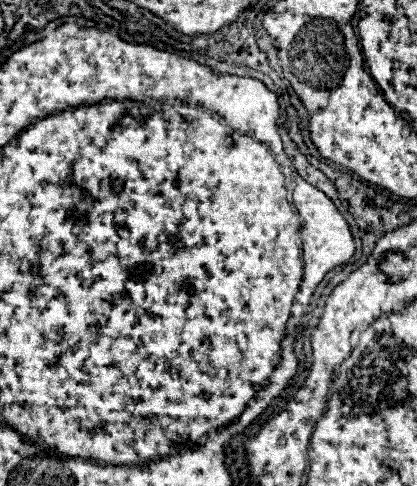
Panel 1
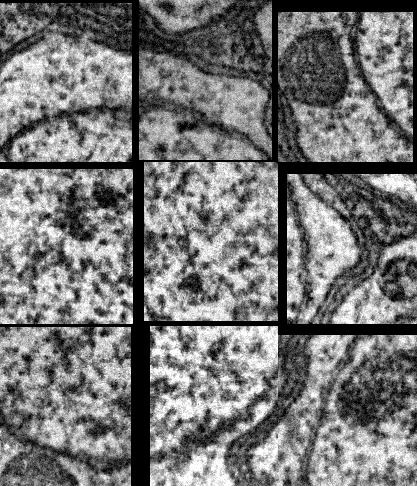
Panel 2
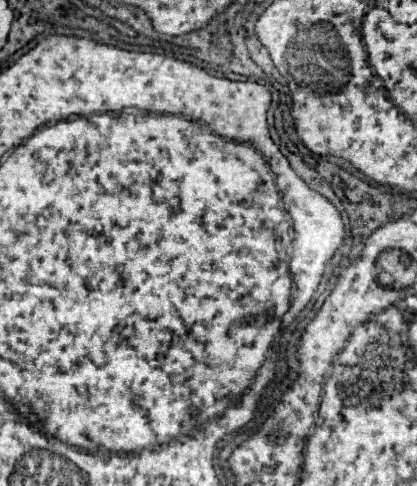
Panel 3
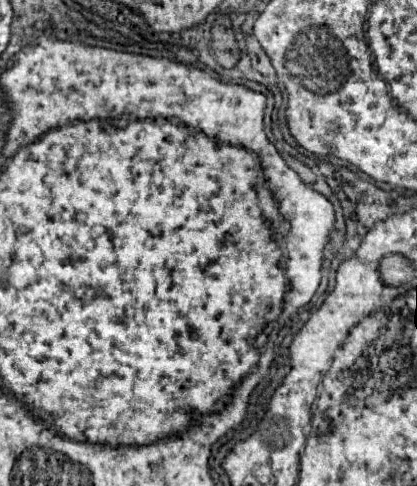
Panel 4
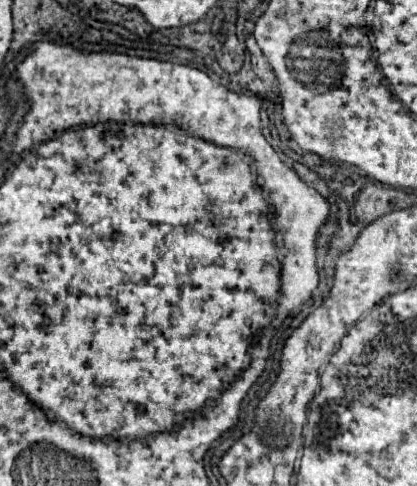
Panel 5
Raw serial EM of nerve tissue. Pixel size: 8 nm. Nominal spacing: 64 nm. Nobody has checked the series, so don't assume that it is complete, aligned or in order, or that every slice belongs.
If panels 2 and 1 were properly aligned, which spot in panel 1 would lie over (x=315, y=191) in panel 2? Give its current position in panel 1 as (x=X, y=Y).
(x=306, y=180)

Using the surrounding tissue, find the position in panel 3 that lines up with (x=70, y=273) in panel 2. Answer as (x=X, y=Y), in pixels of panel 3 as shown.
(x=77, y=267)

